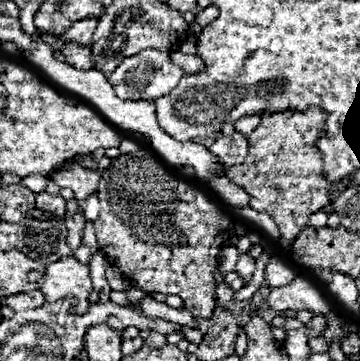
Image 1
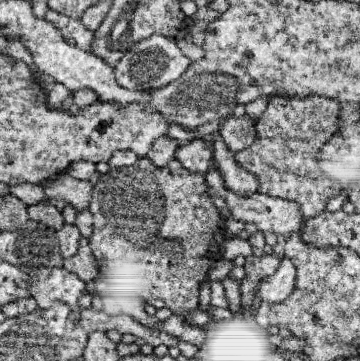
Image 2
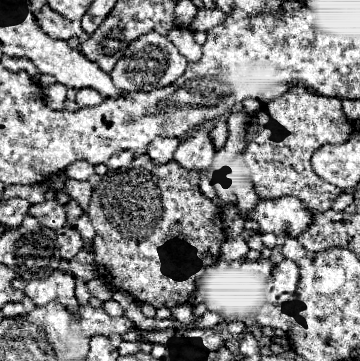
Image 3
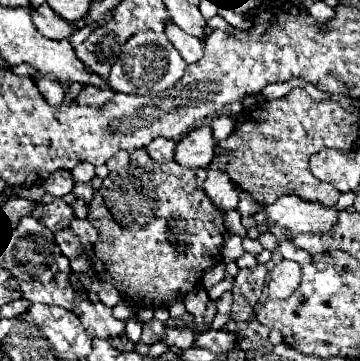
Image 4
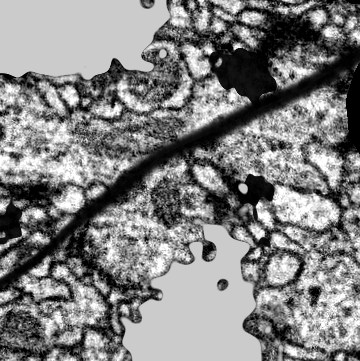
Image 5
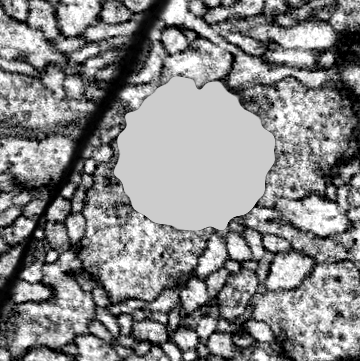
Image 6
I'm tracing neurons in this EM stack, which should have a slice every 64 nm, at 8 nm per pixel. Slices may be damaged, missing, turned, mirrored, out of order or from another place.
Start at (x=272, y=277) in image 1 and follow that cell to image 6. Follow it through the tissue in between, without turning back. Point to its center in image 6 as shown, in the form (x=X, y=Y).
(x=289, y=269)

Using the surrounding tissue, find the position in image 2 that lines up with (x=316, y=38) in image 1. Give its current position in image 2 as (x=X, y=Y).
(x=320, y=33)

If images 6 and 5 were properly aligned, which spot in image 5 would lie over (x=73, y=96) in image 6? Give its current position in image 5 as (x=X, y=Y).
(x=64, y=100)

